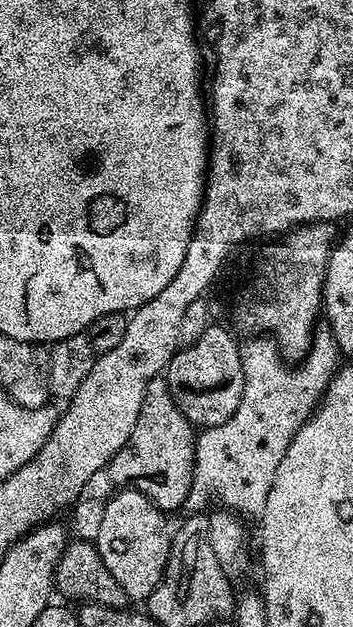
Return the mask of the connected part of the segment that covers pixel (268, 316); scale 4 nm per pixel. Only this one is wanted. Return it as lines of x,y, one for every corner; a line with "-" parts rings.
330,222
303,224
300,228
291,228
279,239
282,240
279,244
268,245
254,268
250,285
234,304
233,327
239,333
269,334
278,345
283,361
300,362
310,351
310,341
314,339
317,320
324,308
322,287
328,258
336,243
334,228

